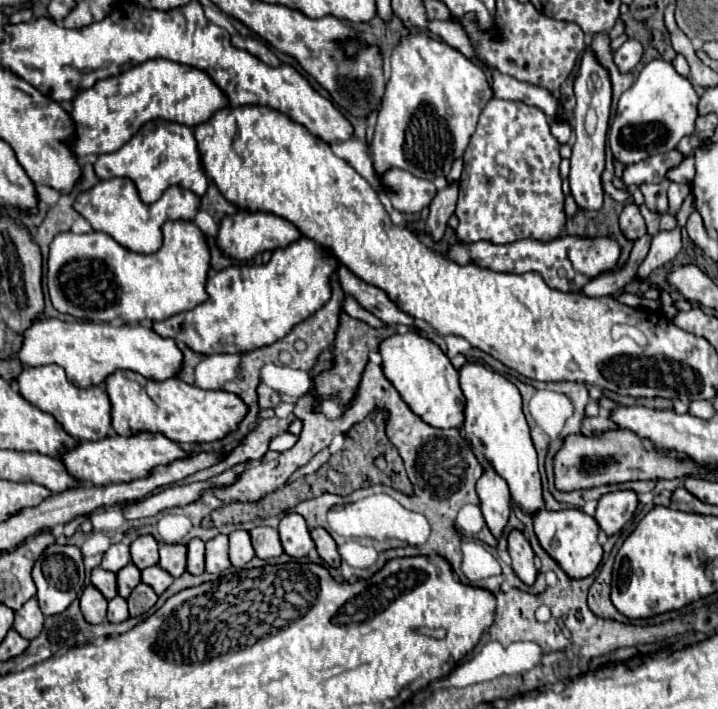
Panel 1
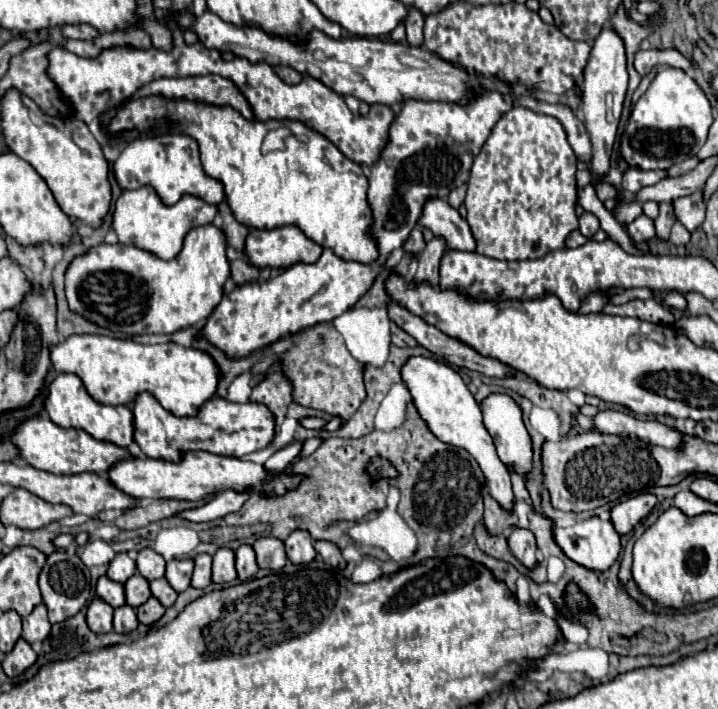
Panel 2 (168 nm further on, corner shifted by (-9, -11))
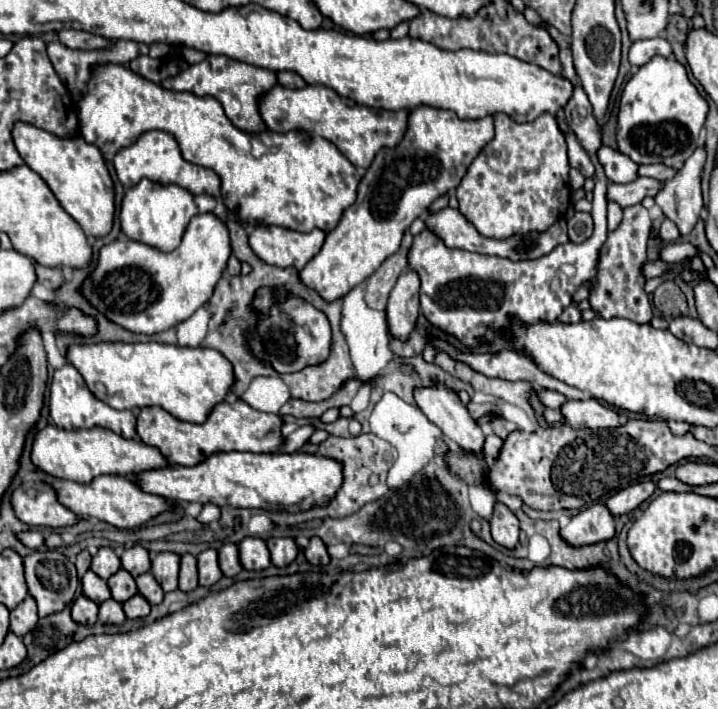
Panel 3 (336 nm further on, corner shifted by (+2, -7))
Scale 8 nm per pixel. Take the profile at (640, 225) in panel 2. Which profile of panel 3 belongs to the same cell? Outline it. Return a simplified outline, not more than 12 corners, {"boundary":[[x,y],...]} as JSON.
{"boundary":[[623,209],[589,303],[599,317],[649,323],[643,291],[651,219]]}

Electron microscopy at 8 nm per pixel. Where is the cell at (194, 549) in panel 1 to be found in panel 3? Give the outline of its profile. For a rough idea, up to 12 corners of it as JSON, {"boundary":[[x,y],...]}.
{"boundary":[[183,555],[179,589],[193,591],[197,585],[197,559]]}

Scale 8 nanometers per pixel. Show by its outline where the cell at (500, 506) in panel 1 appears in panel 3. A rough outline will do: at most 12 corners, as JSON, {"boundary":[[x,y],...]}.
{"boundary":[[443,383],[415,387],[425,417],[465,453],[483,457],[485,435]]}

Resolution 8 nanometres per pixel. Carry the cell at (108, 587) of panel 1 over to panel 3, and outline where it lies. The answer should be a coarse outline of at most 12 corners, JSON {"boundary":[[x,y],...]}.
{"boundary":[[93,571],[83,575],[81,585],[97,605],[111,597],[107,581]]}

